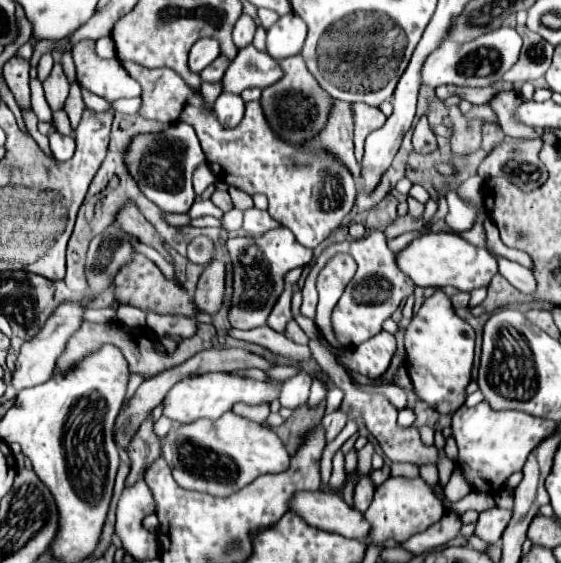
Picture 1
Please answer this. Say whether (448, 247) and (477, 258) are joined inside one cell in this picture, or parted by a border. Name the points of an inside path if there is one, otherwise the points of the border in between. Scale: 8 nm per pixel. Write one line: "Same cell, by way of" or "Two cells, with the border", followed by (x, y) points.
Same cell, by way of (469, 270)

